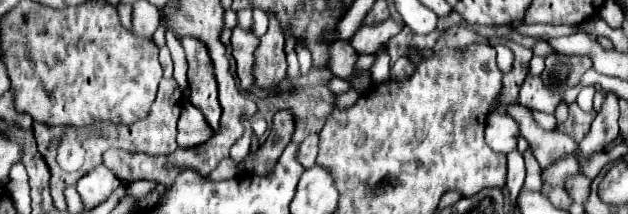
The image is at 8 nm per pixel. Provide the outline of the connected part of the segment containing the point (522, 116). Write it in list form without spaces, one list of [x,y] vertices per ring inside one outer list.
[[[508,104],[506,112],[514,116],[516,122],[520,124],[522,136],[526,136],[526,142],[530,142],[534,158],[538,160],[542,170],[552,166],[556,158],[578,153],[578,144],[571,137],[560,132],[542,130],[532,118],[532,112],[528,108],[522,108],[520,104]]]

